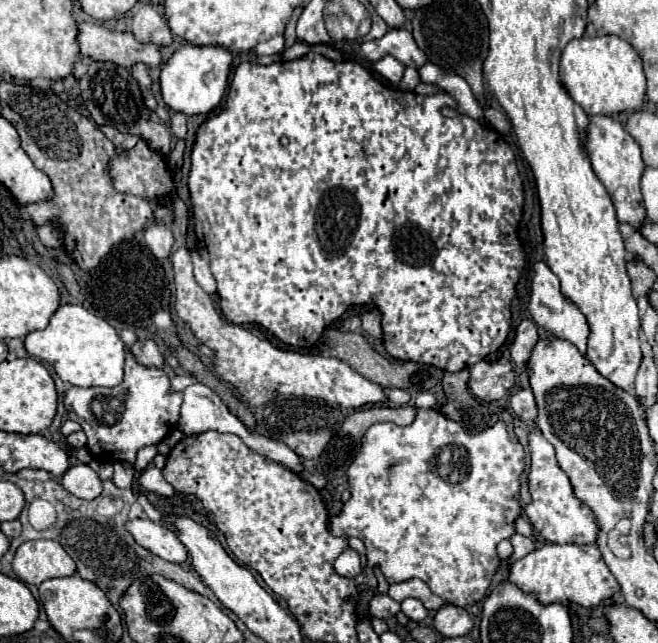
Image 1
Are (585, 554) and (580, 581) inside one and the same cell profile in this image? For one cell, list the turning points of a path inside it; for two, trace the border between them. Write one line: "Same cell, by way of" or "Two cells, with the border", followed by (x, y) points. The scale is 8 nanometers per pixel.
Same cell, by way of (579, 567)

